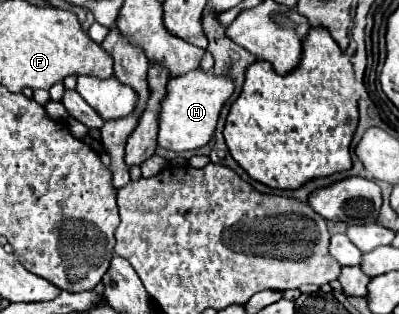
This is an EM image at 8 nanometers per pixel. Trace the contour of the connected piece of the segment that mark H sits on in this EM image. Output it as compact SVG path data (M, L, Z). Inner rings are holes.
M201 69L189 71L181 77L173 77L167 83L167 93L159 111L157 145L171 151L193 151L207 145L217 127L221 107L233 93L233 81L227 75L213 75Z

